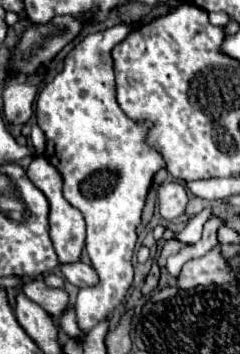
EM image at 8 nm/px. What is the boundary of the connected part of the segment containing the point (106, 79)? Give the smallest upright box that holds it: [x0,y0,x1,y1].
[35,23,165,331]

